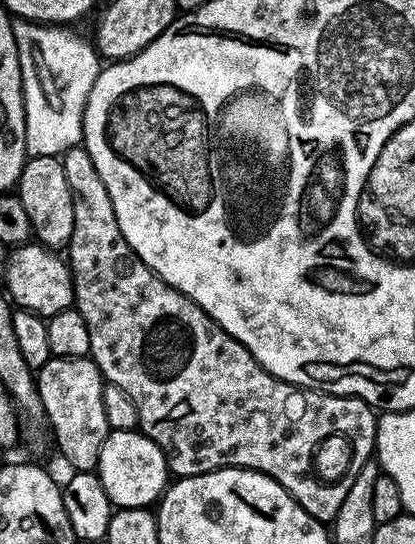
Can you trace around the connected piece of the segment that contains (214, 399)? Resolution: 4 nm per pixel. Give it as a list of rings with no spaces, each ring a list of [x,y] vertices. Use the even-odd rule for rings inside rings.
[[[84,146],[70,147],[64,155],[60,156],[60,160],[63,173],[67,173],[67,185],[71,189],[75,205],[75,229],[71,229],[67,262],[73,273],[73,307],[81,314],[83,321],[87,321],[87,333],[91,333],[91,349],[88,358],[92,359],[95,366],[101,370],[101,378],[106,383],[119,385],[119,389],[123,389],[123,393],[127,393],[131,401],[135,401],[135,409],[139,409],[137,426],[141,434],[155,441],[155,445],[159,445],[174,476],[206,475],[224,467],[242,467],[248,471],[258,471],[271,477],[279,485],[283,485],[283,489],[287,489],[287,493],[291,493],[293,500],[303,505],[303,509],[307,509],[311,517],[315,517],[320,523],[332,524],[334,517],[339,513],[339,508],[343,506],[351,485],[355,485],[355,477],[359,477],[359,469],[363,469],[365,462],[374,458],[377,446],[378,412],[368,403],[356,399],[354,395],[326,395],[323,391],[310,391],[308,387],[297,387],[271,374],[263,364],[255,361],[255,357],[242,343],[235,341],[235,337],[231,337],[231,333],[224,331],[202,307],[192,303],[182,291],[164,283],[133,252],[131,245],[127,245],[123,237],[123,229],[119,229],[119,221],[115,217],[115,205],[111,201],[111,193],[107,193],[107,185],[103,185],[103,177],[99,177],[99,169],[95,169],[95,161],[91,161]]]

